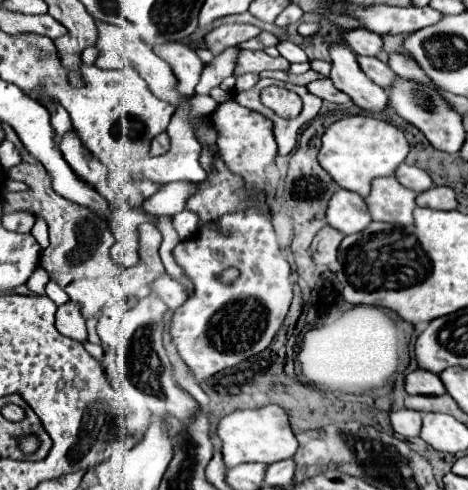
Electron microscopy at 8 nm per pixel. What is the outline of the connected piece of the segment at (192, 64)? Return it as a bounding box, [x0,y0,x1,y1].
[158,42,202,96]

